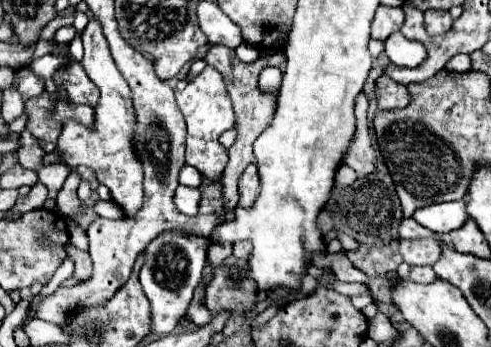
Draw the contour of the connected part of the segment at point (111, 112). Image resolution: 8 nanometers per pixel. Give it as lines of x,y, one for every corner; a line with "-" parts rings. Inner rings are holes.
92,17
82,33
84,39
84,57
82,67
88,73
88,77
96,83
100,89
100,101
94,107
96,109
96,127
84,127
82,123
64,123
64,131
56,143
56,153
60,153
60,159
68,167
86,165
96,171
98,181
104,181
104,185
110,189
112,201
124,211
124,217
132,219
143,205
144,189
143,165
136,155
136,141
134,141
134,129
136,129
136,113
132,107
130,87
120,75
118,67
114,65
114,59
110,55
108,43
102,33
102,25
96,17

